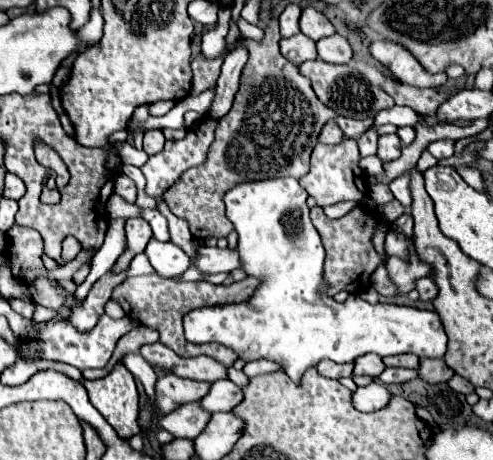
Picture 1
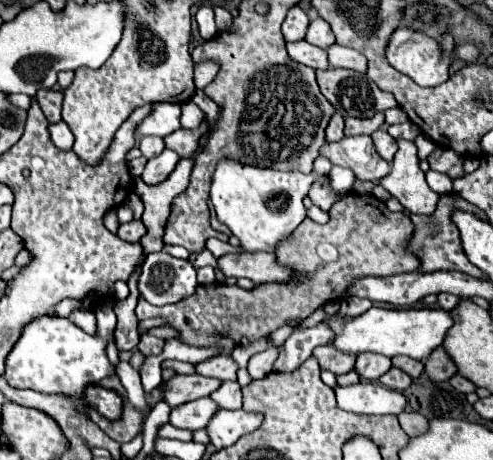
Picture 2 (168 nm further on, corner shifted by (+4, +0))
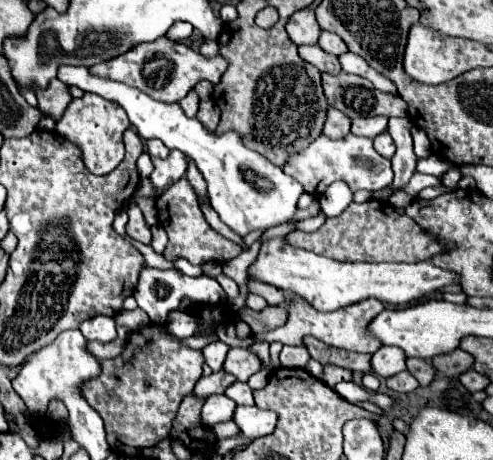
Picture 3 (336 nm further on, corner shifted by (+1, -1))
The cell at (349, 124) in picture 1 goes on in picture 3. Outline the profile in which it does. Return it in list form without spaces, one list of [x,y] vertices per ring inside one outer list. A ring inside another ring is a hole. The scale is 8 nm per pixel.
[[[360,117],[352,119],[352,133],[362,135],[362,137],[376,137],[382,131],[386,131],[388,119],[386,117]]]

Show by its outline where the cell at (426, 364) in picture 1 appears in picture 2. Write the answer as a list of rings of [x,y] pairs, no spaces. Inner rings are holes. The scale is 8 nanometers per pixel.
[[[443,346],[435,348],[435,352],[431,352],[431,356],[425,360],[425,374],[427,374],[433,382],[449,380],[455,372],[457,372],[457,366],[455,366],[455,362],[451,360],[451,356],[445,352]]]

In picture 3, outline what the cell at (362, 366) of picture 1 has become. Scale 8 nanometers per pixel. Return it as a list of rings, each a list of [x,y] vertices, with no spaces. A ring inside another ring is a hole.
[[[380,347],[374,355],[372,355],[372,371],[380,377],[392,377],[400,371],[406,369],[406,355],[404,351],[400,351],[398,347]]]

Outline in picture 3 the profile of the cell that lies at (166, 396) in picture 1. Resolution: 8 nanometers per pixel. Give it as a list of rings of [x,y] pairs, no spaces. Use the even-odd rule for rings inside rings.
[[[224,371],[212,373],[212,375],[208,375],[208,377],[202,377],[202,379],[196,383],[194,395],[206,399],[206,397],[210,397],[210,395],[214,395],[214,393],[224,393],[226,387],[232,385],[234,381],[236,381],[236,377],[234,377],[234,375],[228,375],[228,373],[224,373]]]

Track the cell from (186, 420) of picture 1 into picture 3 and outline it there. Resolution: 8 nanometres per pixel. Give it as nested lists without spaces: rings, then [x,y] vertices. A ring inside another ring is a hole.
[[[210,395],[202,407],[202,423],[206,423],[206,427],[212,427],[216,423],[228,421],[232,419],[234,409],[236,409],[236,403],[226,395]]]

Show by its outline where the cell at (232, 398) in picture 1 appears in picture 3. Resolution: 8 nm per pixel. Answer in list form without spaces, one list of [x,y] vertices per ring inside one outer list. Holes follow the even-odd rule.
[[[240,381],[232,383],[232,385],[226,389],[224,395],[230,397],[230,399],[234,399],[236,405],[254,405],[252,389],[250,389],[246,383],[240,383]]]

